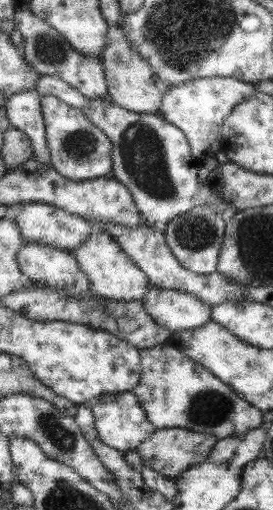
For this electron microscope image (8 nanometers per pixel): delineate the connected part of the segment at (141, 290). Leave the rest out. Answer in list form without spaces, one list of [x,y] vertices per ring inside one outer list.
[[[95,230],[90,238],[72,251],[80,271],[91,283],[91,290],[97,295],[114,301],[141,301],[151,290],[148,277],[138,269],[136,263],[124,253],[120,245],[108,233]]]

